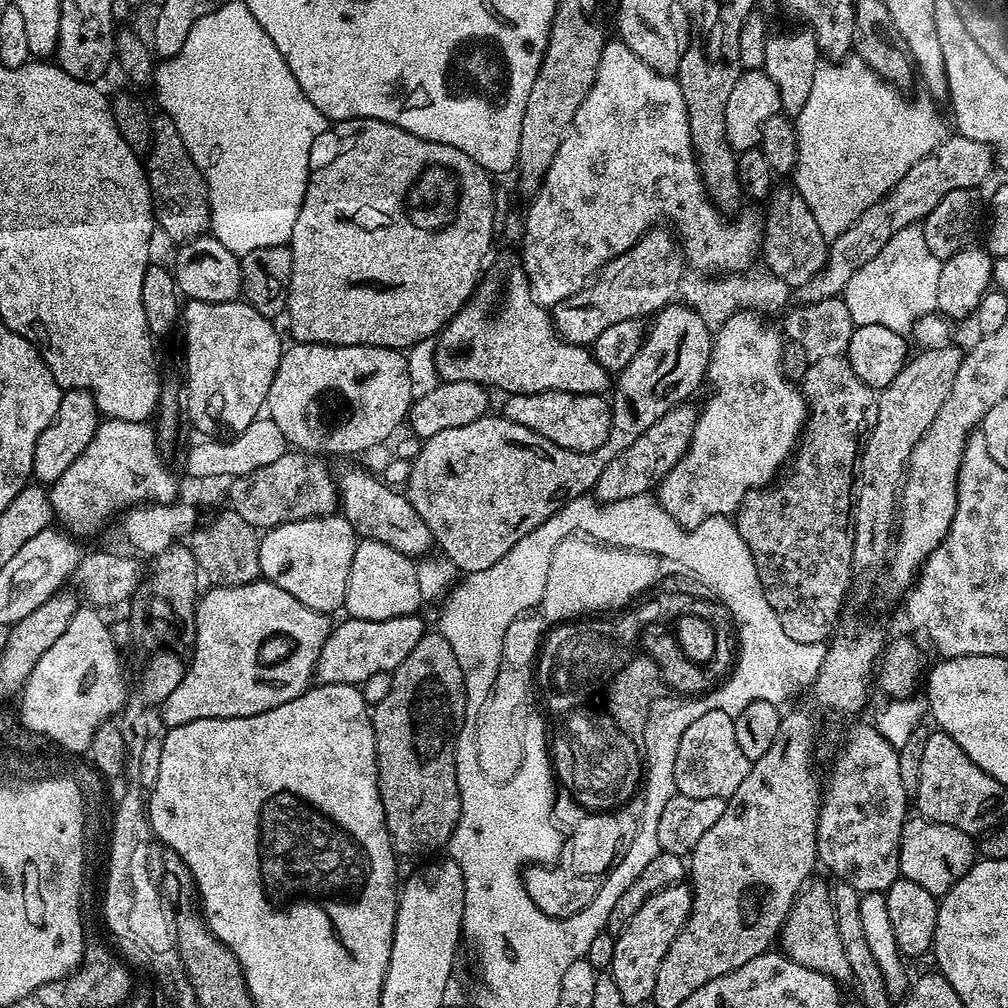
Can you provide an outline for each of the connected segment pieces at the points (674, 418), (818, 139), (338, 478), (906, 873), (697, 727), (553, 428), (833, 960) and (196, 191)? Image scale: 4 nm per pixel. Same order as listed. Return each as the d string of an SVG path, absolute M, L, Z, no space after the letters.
M685 402L662 414L662 418L658 418L658 422L654 422L654 426L650 426L642 438L636 439L632 445L626 446L626 450L622 450L622 454L606 462L606 470L602 470L594 489L595 499L599 503L613 504L635 496L649 495L664 481L666 474L678 466L692 441L698 415L697 409L692 409L690 405Z
M844 58L839 62L824 62L814 74L810 98L802 106L794 123L797 132L797 162L794 171L794 188L810 208L826 240L831 242L842 234L874 202L882 199L889 190L926 154L930 154L949 135L950 129L940 117L937 101L907 100L903 91L883 80L866 62L858 58Z
M348 466L335 475L336 491L343 516L350 522L359 539L383 542L399 553L413 558L427 555L434 541L426 522L414 509L405 493L385 484L366 470Z
M908 818L904 821L904 829L901 834L900 844L900 870L899 875L910 882L918 882L918 886L923 886L925 890L930 890L937 898L947 894L955 884L967 872L972 869L972 865L978 859L978 844L971 836L967 836L962 830L954 826L945 824L933 824L931 820Z
M711 712L698 718L682 734L678 742L678 754L674 758L674 782L679 795L686 798L728 797L742 786L746 774L750 774L752 761L742 754L738 737L734 734L735 719L725 712Z
M539 392L538 394L509 395L502 414L534 434L542 434L550 442L575 452L593 452L606 442L612 425L612 406L603 395L574 394L573 392Z
M809 883L796 897L796 903L792 905L788 919L780 930L778 944L783 955L810 970L826 974L831 980L848 982L852 979L850 961L846 958L842 938L838 936L836 911L832 905L832 893L827 883L825 885Z
M156 114L151 117L152 143L146 156L148 185L152 191L152 211L155 223L175 242L193 240L209 231L212 215L208 201L208 187L204 175L190 158L186 142L178 134L178 126L169 116Z

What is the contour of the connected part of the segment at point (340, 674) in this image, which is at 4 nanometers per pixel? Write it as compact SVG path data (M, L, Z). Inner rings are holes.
M420 614L386 618L385 620L353 620L344 618L344 621L333 627L332 633L326 638L326 646L322 646L322 654L316 663L315 679L321 684L355 684L363 686L366 678L383 672L395 672L398 665L406 662L406 654L418 646L426 631L424 620Z

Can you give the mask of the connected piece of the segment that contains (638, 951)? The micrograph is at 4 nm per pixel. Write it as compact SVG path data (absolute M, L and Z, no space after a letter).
M687 883L671 884L658 894L646 898L638 909L638 914L626 922L621 932L615 933L614 958L610 973L625 1005L648 1004L654 994L654 982L658 978L658 966L662 966L662 958L666 958L666 950L670 950L670 942L678 938L684 929L688 915L692 913L692 889Z

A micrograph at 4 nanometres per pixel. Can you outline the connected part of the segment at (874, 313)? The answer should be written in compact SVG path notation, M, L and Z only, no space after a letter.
M911 224L890 240L844 287L842 298L853 325L887 326L907 335L913 325L937 306L939 271L943 261L930 252L923 227Z

